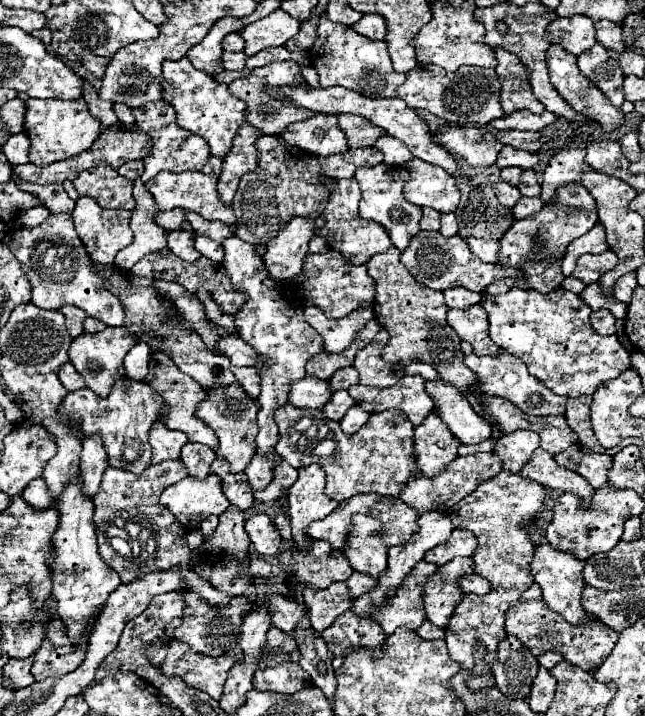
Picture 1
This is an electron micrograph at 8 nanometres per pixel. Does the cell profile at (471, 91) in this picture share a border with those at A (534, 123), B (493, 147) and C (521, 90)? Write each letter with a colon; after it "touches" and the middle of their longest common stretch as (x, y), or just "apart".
A: touches (496, 118)
B: touches (474, 125)
C: touches (499, 95)

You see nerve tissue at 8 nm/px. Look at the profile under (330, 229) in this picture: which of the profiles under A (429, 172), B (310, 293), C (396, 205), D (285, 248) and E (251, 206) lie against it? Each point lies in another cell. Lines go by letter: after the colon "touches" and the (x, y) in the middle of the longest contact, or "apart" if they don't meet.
A: apart
B: touches (344, 258)
C: touches (370, 218)
D: touches (319, 226)
E: touches (325, 205)

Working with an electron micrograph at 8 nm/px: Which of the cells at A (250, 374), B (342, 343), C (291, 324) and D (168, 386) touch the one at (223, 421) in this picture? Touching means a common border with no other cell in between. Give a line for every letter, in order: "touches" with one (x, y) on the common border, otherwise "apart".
A: touches (245, 391)
B: apart
C: touches (258, 425)
D: touches (206, 422)

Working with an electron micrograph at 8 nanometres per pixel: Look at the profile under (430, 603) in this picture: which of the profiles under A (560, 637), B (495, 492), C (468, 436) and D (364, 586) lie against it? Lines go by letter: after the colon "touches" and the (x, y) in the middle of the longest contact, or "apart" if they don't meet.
A: apart
B: touches (453, 611)
C: apart
D: apart

